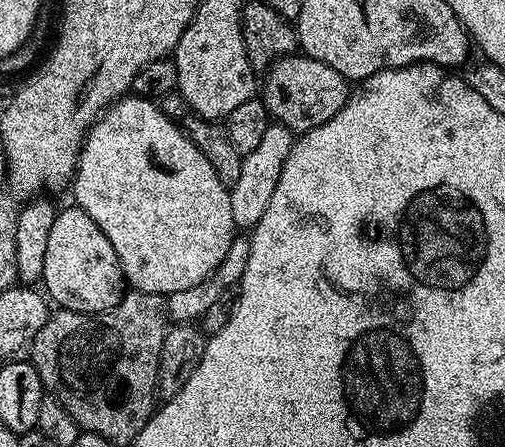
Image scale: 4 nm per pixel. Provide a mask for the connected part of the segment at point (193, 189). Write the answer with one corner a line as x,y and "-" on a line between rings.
126,95
121,100
113,102
108,110
101,114
98,121
93,124
93,128
85,136
81,157
77,160
77,172
73,174
71,182
72,189
73,197
77,200
74,202
83,211
87,211
87,215
91,215
91,219
95,219
95,223
99,223
99,231
103,231
103,235
107,235
107,239
111,239
111,247
115,247
115,255
119,259
126,282
139,293
168,295
203,283
203,279
210,277
215,271
215,267
219,267
219,263
223,263
235,236
235,226
231,219
229,189
219,179
215,167
211,167
207,155
203,155
203,151
199,151
199,147
195,147
195,143
191,143
191,139
180,124
171,120
162,111
156,100
148,97

